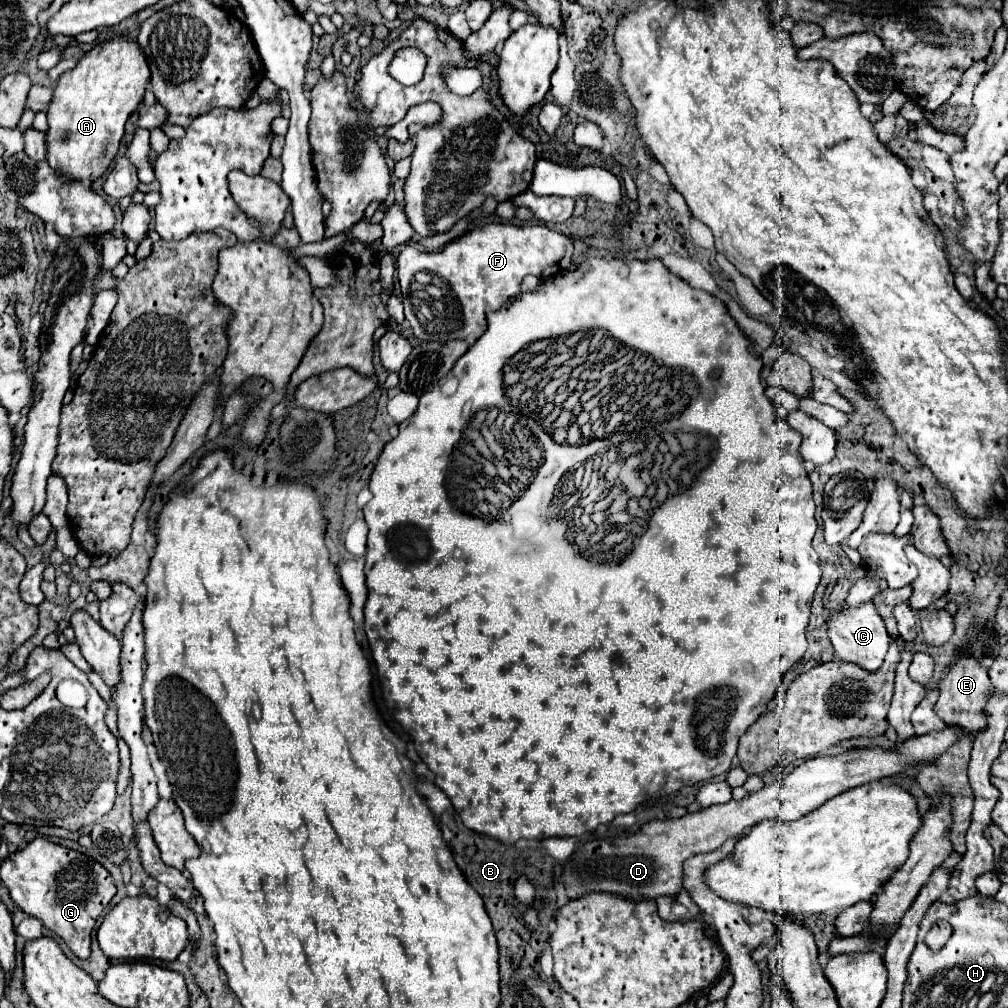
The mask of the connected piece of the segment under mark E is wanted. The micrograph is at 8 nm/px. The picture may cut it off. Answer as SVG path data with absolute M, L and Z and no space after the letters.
M962 656L954 664L950 664L946 676L938 684L938 690L940 690L940 696L934 710L942 722L958 724L968 732L980 732L986 728L984 704L986 704L986 698L992 694L992 684L988 684L988 668L984 668L978 658Z

